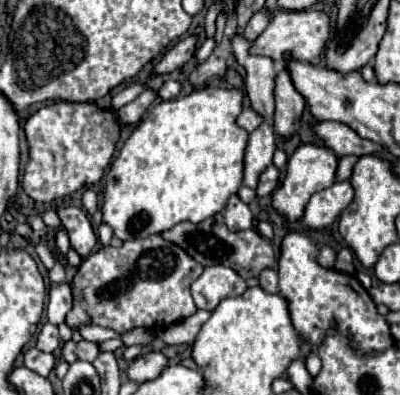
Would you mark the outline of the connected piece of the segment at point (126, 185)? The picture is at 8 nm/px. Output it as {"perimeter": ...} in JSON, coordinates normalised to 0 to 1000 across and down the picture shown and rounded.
{"perimeter":[[[518,220],[463,246],[403,256],[363,286],[363,296],[343,311],[343,322],[313,357],[293,403],[278,413],[263,448],[253,539],[258,559],[303,610],[363,605],[383,590],[423,585],[453,559],[503,565],[508,554],[523,554],[538,539],[558,534],[568,504],[593,489],[608,458],[608,387],[623,337],[588,311],[603,271],[608,246],[593,225]]]}

